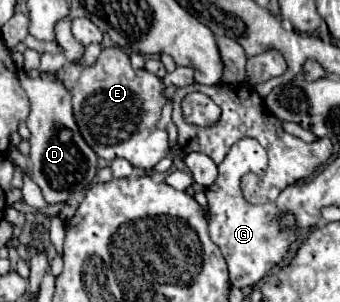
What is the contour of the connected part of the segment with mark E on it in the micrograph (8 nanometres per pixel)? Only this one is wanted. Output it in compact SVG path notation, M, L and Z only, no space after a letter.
M120 47L104 49L94 65L66 65L60 77L72 95L78 129L98 157L106 161L124 157L138 169L152 169L170 153L168 133L158 127L166 101L164 81L150 71L132 69Z

